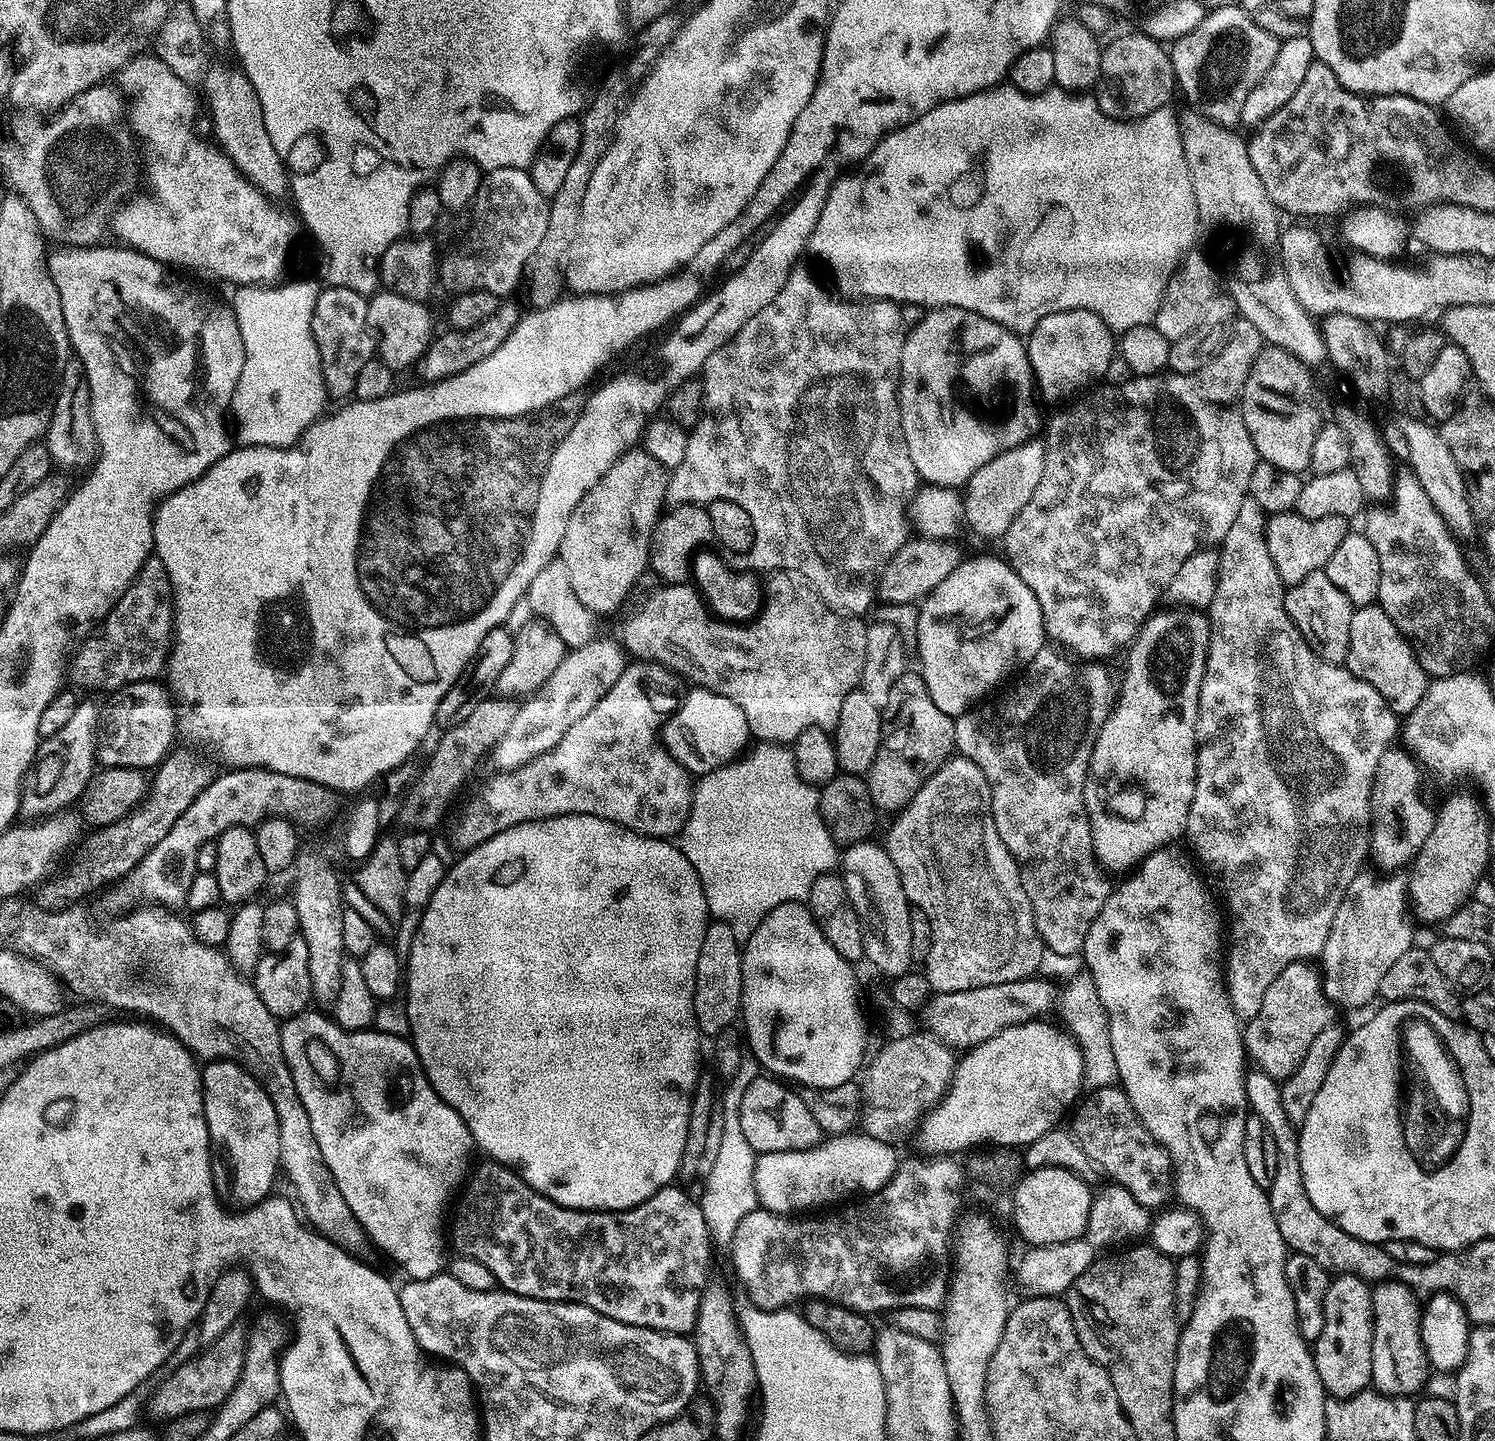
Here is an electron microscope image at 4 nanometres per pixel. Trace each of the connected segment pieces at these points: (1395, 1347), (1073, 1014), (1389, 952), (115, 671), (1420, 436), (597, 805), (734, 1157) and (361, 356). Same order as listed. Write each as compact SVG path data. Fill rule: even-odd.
M1381 1280L1372 1288L1371 1387L1383 1396L1412 1398L1428 1383L1428 1352L1420 1333L1422 1304L1416 1300L1419 1300L1417 1293L1407 1288L1401 1280Z
M1080 971L1061 991L1058 998L1058 1012L1064 1020L1063 1025L1076 1041L1084 1062L1084 1083L1090 1090L1113 1087L1118 1081L1117 1063L1110 1046L1108 1011L1098 998L1097 987L1087 971Z
M1361 874L1346 886L1344 901L1334 914L1326 946L1318 957L1324 997L1337 1009L1364 1008L1372 999L1375 1001L1386 970L1414 946L1412 928L1408 925L1410 918L1406 913L1406 884L1398 877L1394 874L1378 880Z
M153 554L132 579L122 598L118 598L115 606L99 621L95 631L79 641L70 656L72 665L68 664L66 668L67 679L72 679L77 689L89 688L103 694L117 692L122 686L134 682L156 680L159 672L161 675L165 671L174 639L173 615L172 583L162 562Z
M1407 420L1400 424L1402 434L1406 434L1406 442L1410 446L1410 458L1407 467L1422 482L1422 490L1426 490L1426 498L1434 502L1434 510L1444 519L1444 524L1451 530L1457 541L1465 542L1476 532L1478 521L1470 510L1468 485L1464 471L1454 462L1454 454L1450 454L1450 446L1446 446L1446 438L1442 438L1440 428L1435 423L1425 420Z
M602 697L597 705L580 722L574 722L574 726L570 726L570 730L566 730L566 734L562 734L562 742L558 742L558 746L546 750L546 754L542 754L538 758L526 762L520 768L515 768L513 772L497 771L495 773L496 776L490 777L465 802L464 809L461 810L460 817L457 818L456 825L452 828L453 842L460 847L460 850L477 848L482 842L494 838L494 834L502 834L502 830L510 830L510 826L525 824L528 820L545 820L551 816L593 816L594 818L606 818L618 826L629 828L643 836L658 836L661 838L679 837L680 833L684 831L688 815L692 809L694 780L690 773L668 753L668 749L664 747L663 739L654 744L654 738L652 738L654 726L662 725L657 720L608 720L608 700L606 697Z
M740 1072L740 1076L731 1076L727 1084L728 1089L724 1092L724 1098L719 1101L723 1113L722 1142L719 1143L719 1151L714 1162L707 1165L708 1181L704 1184L704 1193L698 1196L709 1233L716 1238L721 1236L724 1242L731 1241L734 1230L738 1230L738 1222L742 1222L746 1214L750 1214L758 1207L754 1190L754 1166L758 1154L750 1146L750 1142L746 1142L740 1121L742 1094L746 1094L746 1086L750 1086L750 1082L748 1076Z
M346 286L321 287L314 305L312 332L321 356L325 393L331 399L333 396L340 401L351 397L355 393L362 366L374 358L374 336L368 327L368 300L365 293L355 292Z

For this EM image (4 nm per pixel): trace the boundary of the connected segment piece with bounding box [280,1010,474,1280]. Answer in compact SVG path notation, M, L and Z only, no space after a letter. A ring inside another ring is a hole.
M315 1010L299 1012L297 1016L283 1021L280 1024L280 1037L282 1038L282 1054L286 1058L286 1066L290 1066L290 1074L294 1078L298 1098L302 1098L302 1106L306 1106L306 1114L310 1114L310 1127L314 1129L314 1142L318 1142L318 1150L322 1150L322 1158L326 1162L330 1174L334 1174L334 1182L338 1186L342 1198L346 1198L346 1206L350 1206L354 1218L363 1228L364 1235L373 1245L377 1244L405 1272L408 1280L428 1280L432 1276L441 1275L446 1268L446 1255L444 1256L446 1216L444 1220L444 1211L447 1210L448 1203L450 1203L450 1208L458 1189L465 1183L466 1177L469 1175L470 1167L468 1168L467 1156L474 1152L474 1141L466 1122L440 1097L434 1090L434 1086L430 1086L420 1065L418 1054L412 1049L411 1039L377 1030L347 1032L345 1028L336 1023L335 1019L328 1017L327 1020L322 1013L315 1012Z

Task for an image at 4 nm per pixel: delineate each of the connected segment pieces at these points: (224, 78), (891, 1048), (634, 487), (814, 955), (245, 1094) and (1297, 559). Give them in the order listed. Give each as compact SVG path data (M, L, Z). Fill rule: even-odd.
M216 64L207 69L202 81L204 96L208 99L208 112L212 115L212 132L215 143L234 162L252 184L263 189L265 193L280 198L290 188L288 170L284 160L278 158L276 143L266 134L266 122L262 118L262 106L250 78L246 78L244 69L239 66L231 68L228 64Z
M915 1030L908 1037L889 1040L884 1046L863 1069L858 1124L865 1136L896 1146L911 1132L913 1135L925 1113L939 1104L952 1083L957 1057L947 1044L923 1030Z
M643 447L630 448L621 453L610 470L606 470L606 474L602 474L602 478L598 478L590 490L586 490L582 502L574 506L574 514L570 514L570 522L566 522L566 534L562 534L558 559L570 573L570 586L574 586L578 602L582 602L582 606L586 606L593 614L615 613L630 594L638 574L648 568L650 538L666 504L669 475L669 469L662 467Z
M807 903L783 904L770 910L766 918L762 918L758 930L743 941L740 961L742 1032L761 1069L773 1077L805 1088L829 1088L849 1083L855 1077L852 1075L861 1071L866 1060L860 988L856 985L856 972L852 969L855 967L842 958L830 942L826 942L826 934L822 934L818 922L814 922Z
M213 1060L205 1063L200 1077L204 1087L204 1117L208 1127L208 1145L212 1147L212 1181L220 1203L232 1210L247 1210L273 1195L272 1183L280 1172L278 1154L278 1118L274 1102L266 1090L233 1060Z
M1295 510L1277 512L1267 517L1266 548L1270 550L1270 558L1278 570L1280 580L1285 586L1302 582L1306 574L1314 574L1323 570L1330 562L1334 550L1342 543L1350 531L1350 520L1347 516L1331 516L1330 518L1302 518Z

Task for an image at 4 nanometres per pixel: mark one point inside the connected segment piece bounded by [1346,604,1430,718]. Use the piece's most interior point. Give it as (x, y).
(1378, 653)

